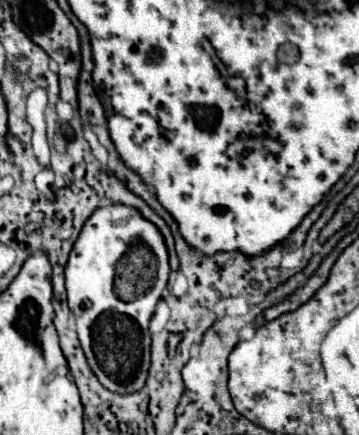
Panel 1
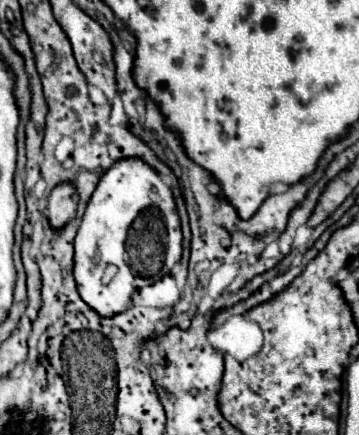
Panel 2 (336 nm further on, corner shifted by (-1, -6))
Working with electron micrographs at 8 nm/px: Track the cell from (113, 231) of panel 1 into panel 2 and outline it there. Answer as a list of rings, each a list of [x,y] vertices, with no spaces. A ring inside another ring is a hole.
[[[118,160],[100,178],[74,242],[78,294],[100,318],[126,312],[136,290],[162,280],[180,262],[182,230],[174,206],[170,188],[140,160]],[[108,266],[116,266],[118,272],[104,284]]]

